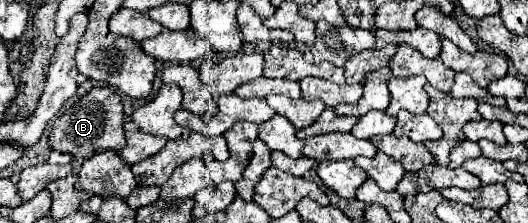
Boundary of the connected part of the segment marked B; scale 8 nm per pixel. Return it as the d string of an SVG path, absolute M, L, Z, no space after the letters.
M92 88L86 92L74 106L70 106L62 116L58 116L50 130L50 146L56 152L72 154L74 158L90 158L96 152L104 150L122 150L126 144L124 138L124 112L120 96L110 88Z

